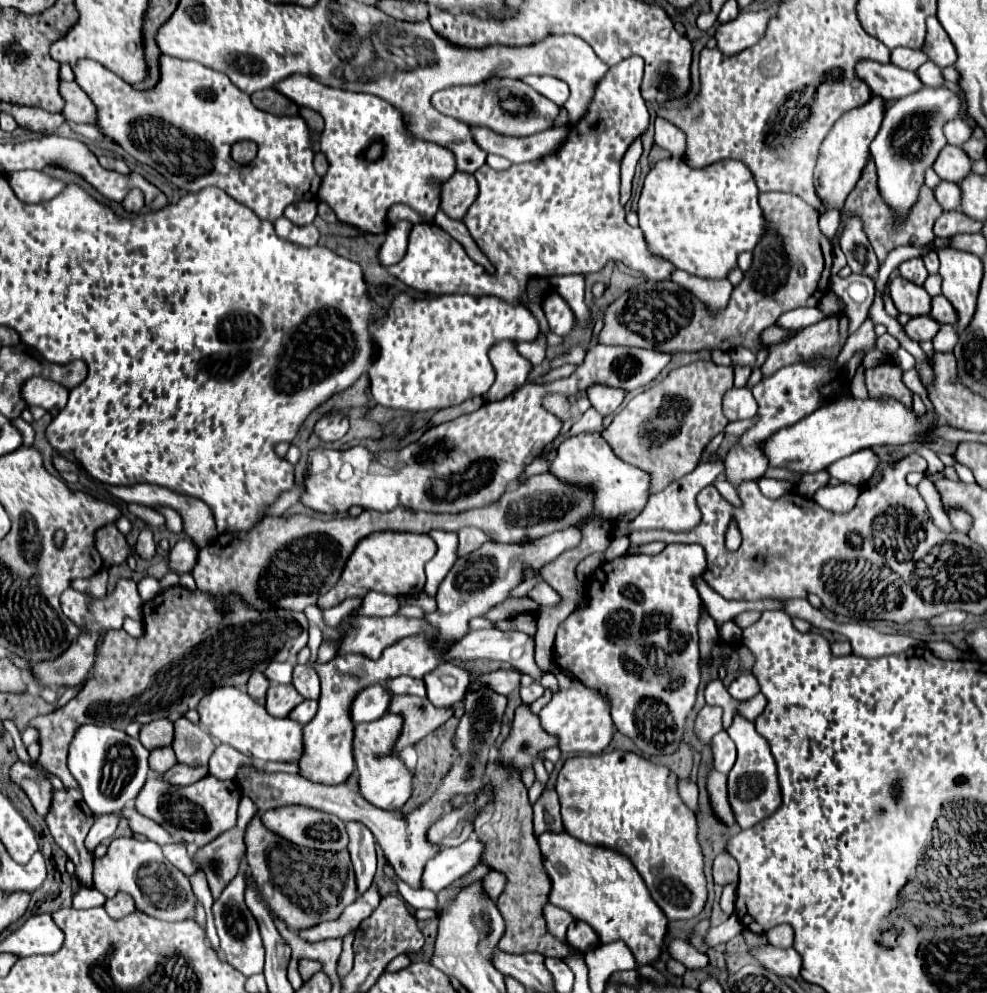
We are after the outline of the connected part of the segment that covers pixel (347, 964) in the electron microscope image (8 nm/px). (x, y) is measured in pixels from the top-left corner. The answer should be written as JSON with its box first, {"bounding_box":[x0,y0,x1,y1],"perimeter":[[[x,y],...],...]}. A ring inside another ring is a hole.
{"bounding_box":[337,935,353,975],"perimeter":[[[347,935],[343,939],[343,953],[341,953],[341,959],[337,963],[337,973],[339,975],[347,975],[353,969],[353,949],[351,949],[351,943],[353,943],[353,935]]]}

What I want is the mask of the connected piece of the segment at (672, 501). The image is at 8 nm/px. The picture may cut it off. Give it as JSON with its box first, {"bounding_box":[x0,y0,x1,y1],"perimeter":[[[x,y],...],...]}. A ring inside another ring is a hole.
{"bounding_box":[613,463,725,537],"perimeter":[[[705,463],[705,465],[697,465],[691,473],[687,473],[685,477],[673,481],[671,485],[667,485],[663,491],[655,493],[649,497],[645,509],[641,511],[641,515],[637,515],[629,525],[625,523],[617,523],[617,529],[613,533],[613,537],[621,537],[625,533],[631,533],[631,531],[637,531],[637,529],[669,529],[669,531],[689,531],[693,529],[697,523],[699,523],[699,509],[697,509],[697,503],[695,503],[695,497],[697,493],[711,485],[713,479],[719,475],[719,473],[725,473],[725,463]]]}

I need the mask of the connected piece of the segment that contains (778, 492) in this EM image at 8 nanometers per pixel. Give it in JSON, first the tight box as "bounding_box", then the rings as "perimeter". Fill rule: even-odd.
{"bounding_box":[757,477,793,499],"perimeter":[[[763,477],[757,485],[759,485],[761,493],[765,493],[769,499],[777,499],[777,497],[781,497],[783,493],[793,491],[793,483],[781,481],[781,479],[767,479],[767,477]]]}

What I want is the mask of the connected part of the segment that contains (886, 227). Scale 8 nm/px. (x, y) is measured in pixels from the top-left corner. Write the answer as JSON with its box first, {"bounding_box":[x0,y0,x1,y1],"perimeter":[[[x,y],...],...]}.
{"bounding_box":[843,159,943,265],"perimeter":[[[873,159],[867,161],[863,173],[861,173],[861,179],[857,181],[855,189],[849,193],[847,201],[845,201],[845,207],[843,209],[851,209],[853,213],[859,213],[859,217],[863,217],[863,225],[865,225],[865,233],[867,233],[867,239],[869,243],[873,245],[875,249],[875,255],[879,259],[879,265],[885,261],[885,257],[889,255],[891,249],[895,247],[901,247],[901,245],[915,245],[915,247],[923,247],[927,243],[931,243],[935,239],[933,235],[933,223],[935,219],[943,213],[943,209],[939,209],[939,203],[935,201],[931,189],[927,185],[921,185],[919,189],[919,197],[915,201],[915,205],[911,207],[909,215],[897,223],[895,217],[891,215],[891,221],[889,221],[889,211],[891,207],[883,201],[879,189],[877,189],[877,173],[875,173],[875,163]]]}

